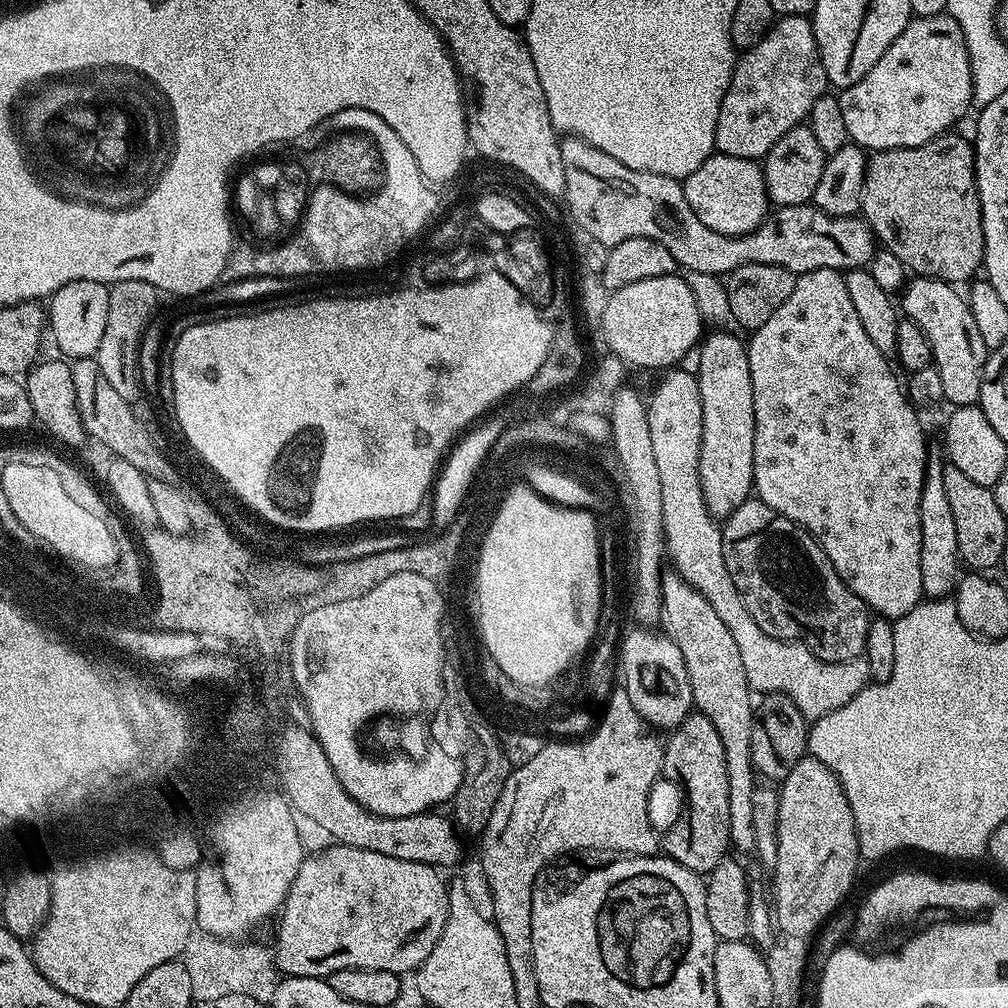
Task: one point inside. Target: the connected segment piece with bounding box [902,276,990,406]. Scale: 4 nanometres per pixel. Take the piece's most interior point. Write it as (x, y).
(958, 353)

